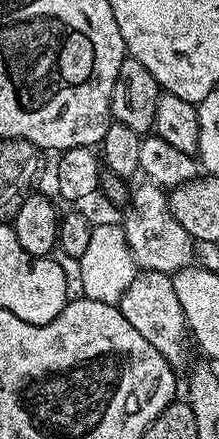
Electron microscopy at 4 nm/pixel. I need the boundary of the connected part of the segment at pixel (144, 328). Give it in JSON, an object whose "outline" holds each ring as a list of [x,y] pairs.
{"outline":[[[160,271],[139,273],[129,284],[129,288],[125,291],[118,305],[121,313],[124,314],[124,318],[152,346],[156,347],[156,350],[160,351],[165,360],[175,370],[182,370],[182,367],[188,362],[190,340],[186,319],[183,316],[183,307],[180,306],[180,300],[176,297],[173,277],[169,273]]]}

